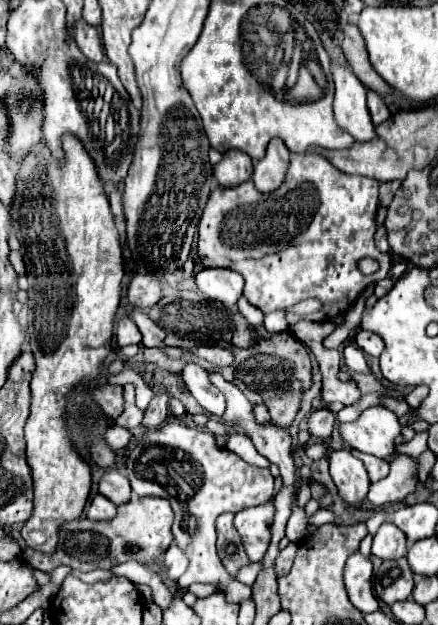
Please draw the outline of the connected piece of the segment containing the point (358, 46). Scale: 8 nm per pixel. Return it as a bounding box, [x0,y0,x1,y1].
[342,25,390,95]

